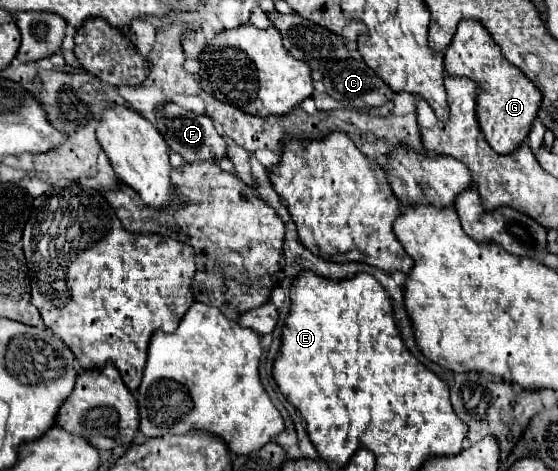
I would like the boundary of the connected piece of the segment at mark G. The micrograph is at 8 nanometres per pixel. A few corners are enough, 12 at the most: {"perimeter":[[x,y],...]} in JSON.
{"perimeter":[[476,20],[458,24],[448,74],[480,86],[476,116],[498,154],[526,140],[540,90]]}

